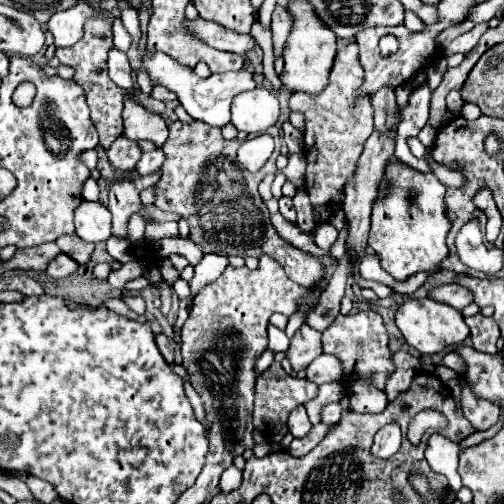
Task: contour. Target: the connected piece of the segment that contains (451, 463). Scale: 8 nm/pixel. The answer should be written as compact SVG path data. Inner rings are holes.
M433 434L429 438L427 450L425 450L425 458L429 462L429 466L435 472L443 472L449 480L449 486L453 492L457 492L461 488L461 478L458 474L459 454L461 446L455 442L449 442L445 436L441 434Z

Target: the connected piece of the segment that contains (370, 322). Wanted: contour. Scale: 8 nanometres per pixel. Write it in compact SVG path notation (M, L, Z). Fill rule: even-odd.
M363 310L347 316L339 314L323 332L323 352L339 356L341 360L345 360L345 366L353 366L355 380L371 380L381 390L385 388L385 376L389 376L389 372L393 370L393 364L389 364L389 356L393 352L387 348L387 342L387 330L375 310Z

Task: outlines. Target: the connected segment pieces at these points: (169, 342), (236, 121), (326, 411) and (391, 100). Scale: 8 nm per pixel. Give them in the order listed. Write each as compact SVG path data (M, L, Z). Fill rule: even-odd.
M156 334L155 342L165 360L168 363L174 363L175 347L176 347L176 343L174 342L174 340L168 338L165 334Z
M269 88L239 94L231 104L231 122L239 132L263 132L279 120L279 98Z
M337 402L325 404L325 406L321 408L321 414L319 414L319 418L321 418L321 424L327 424L327 426L335 424L335 422L339 420L339 416L341 416L341 406L339 406Z
M383 86L381 90L377 90L371 96L371 102L375 108L375 128L385 128L385 124L389 124L389 112L393 112L393 108L397 108L393 88Z

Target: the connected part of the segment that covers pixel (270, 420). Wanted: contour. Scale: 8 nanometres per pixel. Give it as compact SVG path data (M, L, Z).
M273 362L259 378L257 378L257 392L255 392L255 410L253 410L253 424L255 430L261 434L273 434L277 424L285 424L289 412L297 406L297 404L305 404L311 398L315 398L319 392L319 386L309 382L307 378L297 378L291 376L283 370L281 362Z

